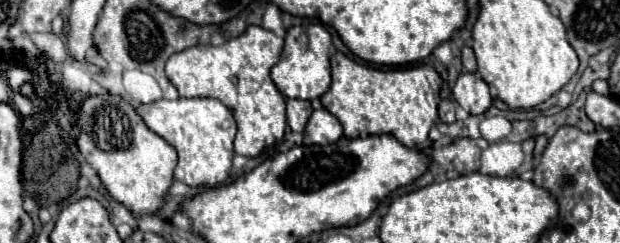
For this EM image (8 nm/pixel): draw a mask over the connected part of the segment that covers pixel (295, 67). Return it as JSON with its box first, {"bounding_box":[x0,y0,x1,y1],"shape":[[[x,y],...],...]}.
{"bounding_box":[272,22,332,99],"shape":[[[321,22],[306,23],[288,29],[280,61],[272,67],[272,81],[284,97],[316,99],[330,87],[330,48],[332,37]]]}

